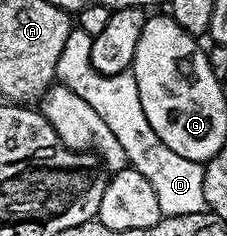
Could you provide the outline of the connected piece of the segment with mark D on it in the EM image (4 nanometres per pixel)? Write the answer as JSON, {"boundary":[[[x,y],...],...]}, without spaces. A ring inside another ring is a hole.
{"boundary":[[[76,27],[70,28],[67,35],[67,43],[63,43],[63,55],[59,55],[59,63],[57,64],[56,80],[62,85],[66,85],[71,91],[75,91],[75,95],[79,95],[79,99],[83,99],[93,110],[99,115],[99,119],[103,119],[103,123],[107,123],[107,127],[111,127],[111,132],[115,134],[115,139],[119,139],[123,151],[127,151],[127,159],[132,168],[139,171],[139,175],[143,175],[143,179],[147,179],[147,183],[151,183],[151,187],[155,187],[155,199],[159,199],[159,211],[166,217],[178,217],[179,215],[191,215],[192,213],[206,212],[205,192],[203,191],[203,179],[205,178],[205,166],[202,162],[192,161],[191,159],[183,159],[183,155],[175,155],[175,151],[171,151],[171,147],[167,147],[167,143],[163,143],[163,139],[159,139],[159,135],[155,135],[155,131],[151,131],[151,123],[147,123],[147,115],[143,115],[143,103],[139,103],[139,87],[135,83],[132,72],[116,73],[115,75],[103,75],[99,71],[95,71],[95,67],[91,67],[91,43],[94,37],[87,35],[87,31]]]}

